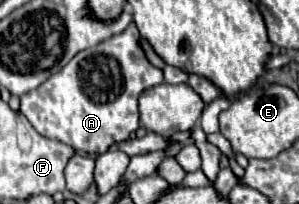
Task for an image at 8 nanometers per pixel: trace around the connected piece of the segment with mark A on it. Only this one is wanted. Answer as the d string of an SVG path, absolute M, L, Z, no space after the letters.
M130 23L124 33L78 53L64 71L20 97L22 115L40 135L62 141L86 155L102 155L114 143L130 139L140 127L140 93L164 83L162 71L146 59L138 37L136 25Z

